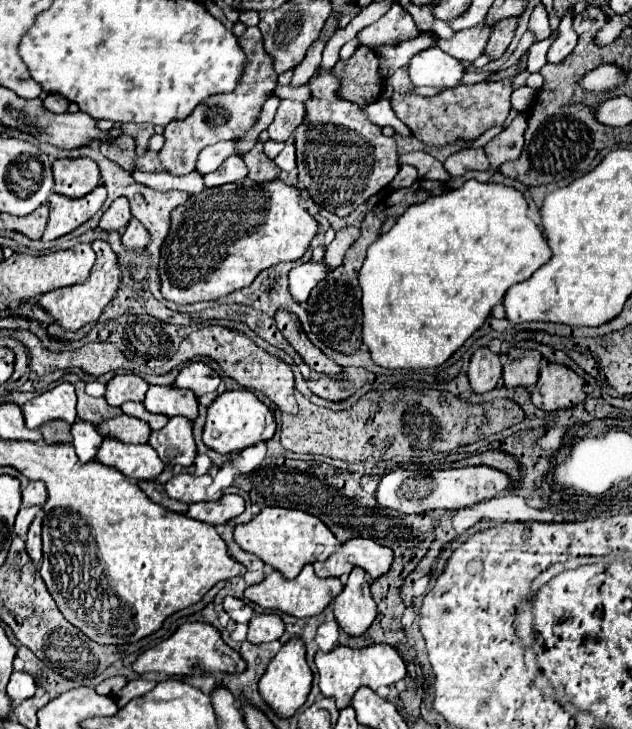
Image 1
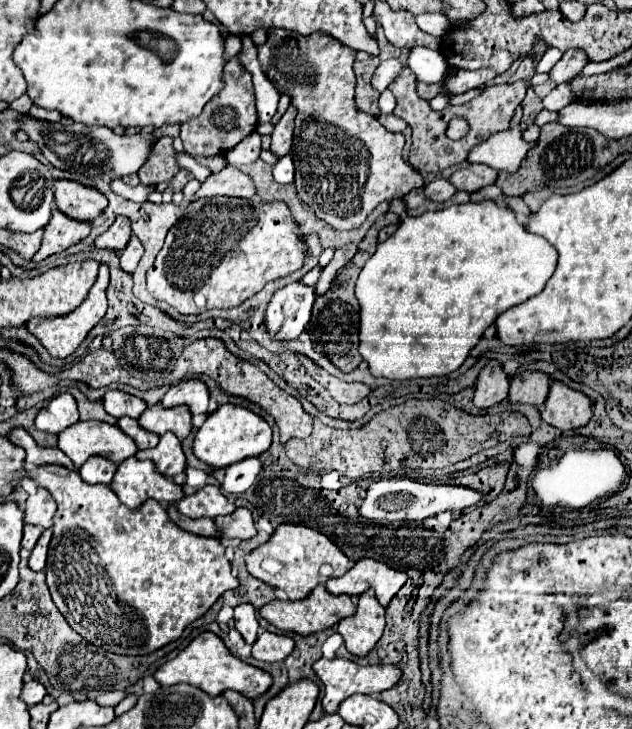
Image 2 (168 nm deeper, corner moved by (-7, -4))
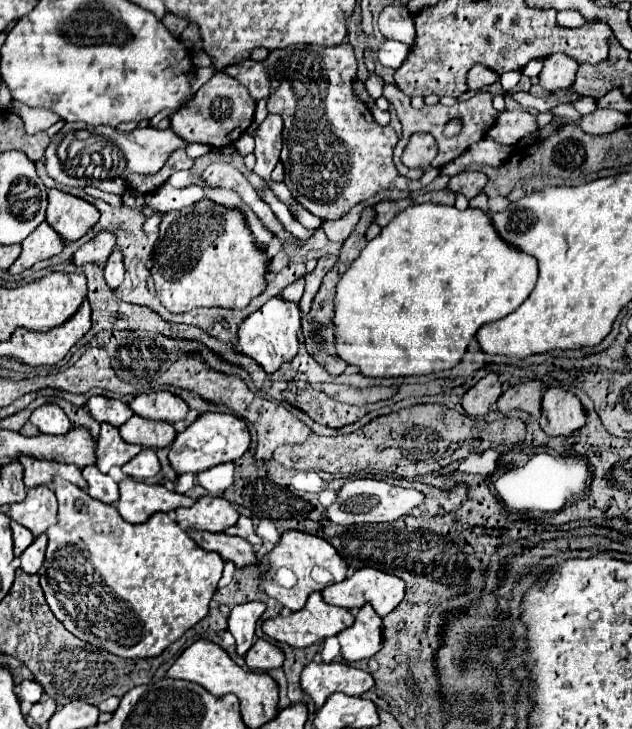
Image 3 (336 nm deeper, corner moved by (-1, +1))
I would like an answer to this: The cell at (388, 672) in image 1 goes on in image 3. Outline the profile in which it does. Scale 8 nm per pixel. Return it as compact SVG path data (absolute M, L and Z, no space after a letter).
M312 661L302 671L302 689L314 699L316 709L320 709L324 701L336 691L348 693L348 695L362 695L372 685L374 685L374 679L370 673L350 667L346 663Z

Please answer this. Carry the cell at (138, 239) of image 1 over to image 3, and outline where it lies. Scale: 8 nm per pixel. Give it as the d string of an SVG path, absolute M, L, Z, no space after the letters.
M118 247L112 251L112 255L106 261L104 279L112 289L116 289L124 281L124 257L122 257L122 251Z

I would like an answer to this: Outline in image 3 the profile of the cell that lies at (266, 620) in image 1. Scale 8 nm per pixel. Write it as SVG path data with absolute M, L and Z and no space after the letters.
M256 639L256 643L250 647L250 651L246 653L246 665L250 669L276 669L282 667L284 663L284 653L278 645L272 645L266 639Z

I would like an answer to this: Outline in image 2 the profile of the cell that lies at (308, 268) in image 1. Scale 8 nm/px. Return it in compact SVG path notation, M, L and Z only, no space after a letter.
M300 282L288 284L278 290L264 316L266 332L272 340L296 340L306 328L314 304L314 288Z

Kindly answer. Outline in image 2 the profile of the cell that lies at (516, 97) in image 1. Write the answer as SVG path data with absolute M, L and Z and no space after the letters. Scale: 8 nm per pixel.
M519 105L512 118L510 128L493 134L492 138L488 138L484 144L475 146L470 151L467 160L470 163L488 164L498 172L514 174L520 168L520 162L525 158L526 152L538 143L538 141L527 143L523 140L519 126L521 118L522 107Z

